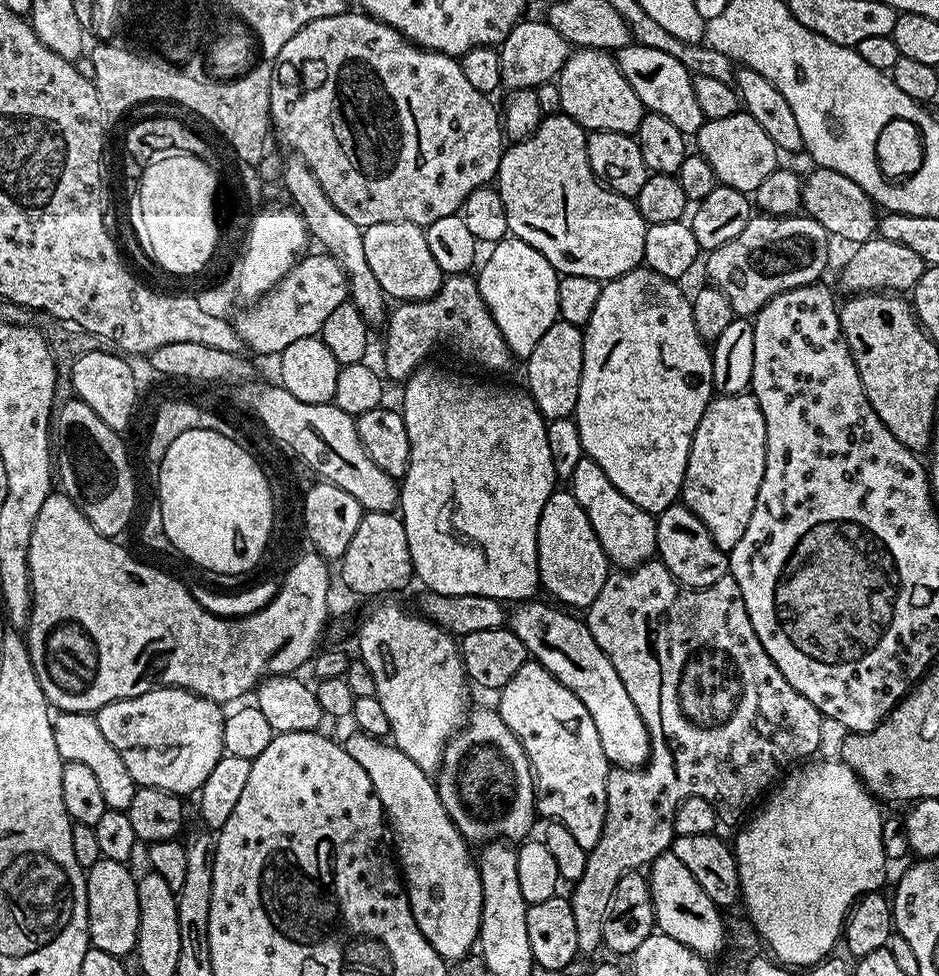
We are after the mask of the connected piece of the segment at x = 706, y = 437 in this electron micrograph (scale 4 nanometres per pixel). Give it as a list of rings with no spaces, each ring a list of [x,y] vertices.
[[[751,391],[739,392],[733,396],[713,395],[712,400],[706,406],[706,410],[702,414],[702,418],[698,422],[698,430],[694,430],[692,435],[692,445],[690,446],[690,454],[688,455],[688,465],[686,466],[686,474],[684,475],[684,486],[682,489],[682,503],[693,512],[694,515],[702,522],[702,526],[706,526],[706,530],[710,530],[710,538],[714,538],[714,542],[723,552],[731,553],[734,546],[738,546],[742,534],[746,534],[746,526],[750,526],[750,514],[754,514],[754,502],[758,502],[758,486],[762,486],[762,474],[766,470],[766,418],[762,418],[762,406],[758,406],[756,397]]]

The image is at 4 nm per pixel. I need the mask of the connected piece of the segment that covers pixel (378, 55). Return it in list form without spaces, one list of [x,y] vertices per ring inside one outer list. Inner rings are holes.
[[[345,10],[318,18],[307,24],[278,54],[272,64],[272,81],[270,82],[270,114],[272,128],[293,148],[295,155],[306,162],[322,186],[326,190],[326,198],[350,218],[359,228],[378,226],[378,222],[414,222],[427,226],[430,222],[438,222],[438,218],[455,216],[463,209],[466,198],[474,194],[474,190],[491,185],[500,168],[500,157],[503,156],[506,141],[502,131],[502,116],[491,104],[485,93],[474,90],[466,74],[462,74],[459,59],[441,52],[429,52],[427,48],[417,48],[415,44],[404,39],[404,35],[394,30],[389,24],[376,20],[359,10]]]

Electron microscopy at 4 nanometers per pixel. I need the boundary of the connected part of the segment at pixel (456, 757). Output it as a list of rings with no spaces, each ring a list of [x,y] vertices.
[[[475,709],[464,727],[448,737],[434,783],[446,814],[469,845],[523,841],[532,828],[532,819],[537,819],[532,763],[520,739],[502,722],[499,711]]]

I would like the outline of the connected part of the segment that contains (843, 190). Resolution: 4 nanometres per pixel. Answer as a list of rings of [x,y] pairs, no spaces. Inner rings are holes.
[[[813,167],[809,176],[805,175],[802,180],[802,205],[803,215],[814,218],[814,222],[822,222],[822,226],[829,237],[841,236],[849,240],[852,246],[865,244],[867,240],[877,235],[878,208],[872,199],[858,186],[858,182],[850,182],[846,174],[838,174],[833,168]]]

